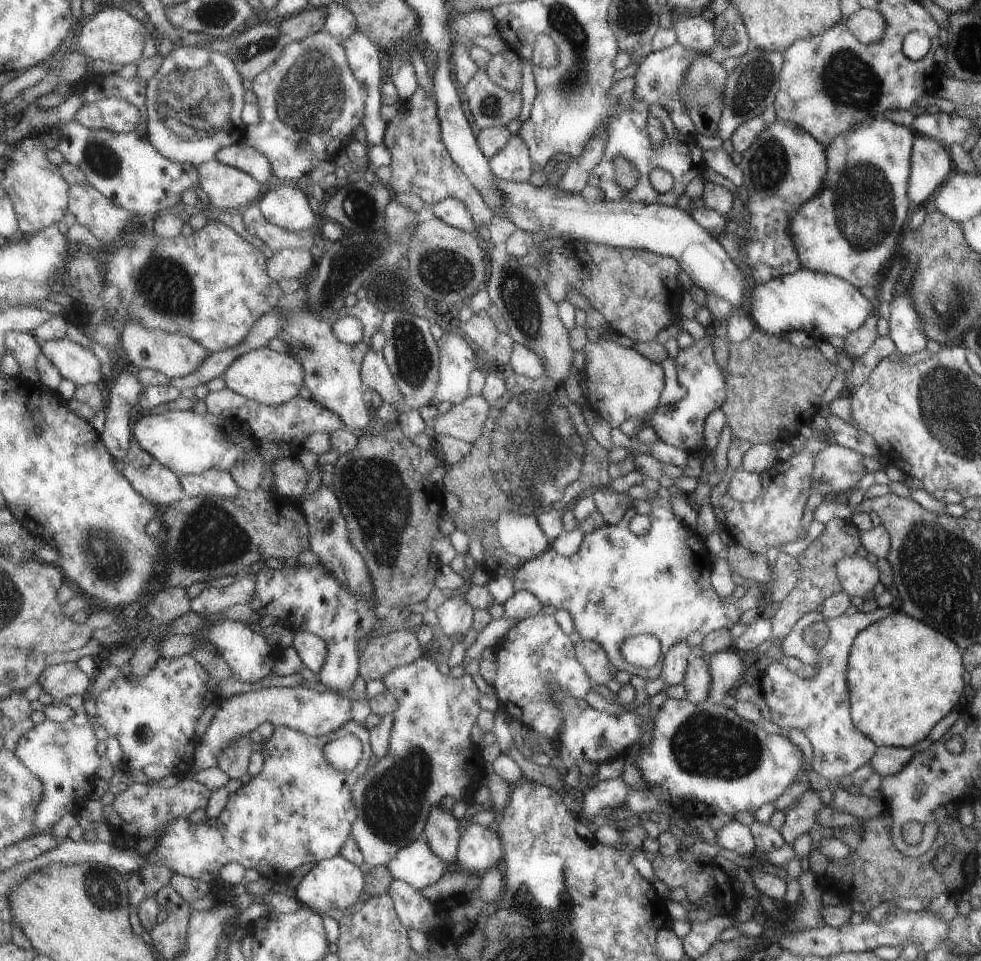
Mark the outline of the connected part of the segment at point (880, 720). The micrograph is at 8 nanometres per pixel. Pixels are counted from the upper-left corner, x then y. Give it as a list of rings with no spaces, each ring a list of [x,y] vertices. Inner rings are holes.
[[[895,609],[866,626],[852,640],[845,671],[851,722],[877,747],[912,747],[926,738],[950,710],[963,703],[963,671],[962,651],[950,638]]]

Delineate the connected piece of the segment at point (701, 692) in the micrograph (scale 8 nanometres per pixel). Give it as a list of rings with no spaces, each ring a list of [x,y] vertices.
[[[707,657],[694,658],[687,667],[683,685],[686,698],[691,702],[699,704],[707,701],[712,679],[708,661]]]

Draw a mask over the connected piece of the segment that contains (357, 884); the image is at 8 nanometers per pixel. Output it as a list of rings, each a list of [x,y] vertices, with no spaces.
[[[339,854],[333,858],[320,860],[315,866],[300,880],[292,893],[303,905],[309,906],[314,911],[324,915],[337,911],[343,911],[355,902],[359,902],[363,892],[366,892],[366,873],[354,862]]]

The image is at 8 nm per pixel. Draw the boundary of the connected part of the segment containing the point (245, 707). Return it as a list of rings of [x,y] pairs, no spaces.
[[[300,684],[294,687],[268,688],[254,685],[251,691],[218,700],[215,709],[211,724],[198,742],[194,771],[217,767],[226,747],[233,745],[241,737],[255,735],[256,728],[263,722],[270,722],[275,727],[288,726],[312,737],[322,737],[339,730],[353,718],[349,698],[334,692],[318,692]]]

